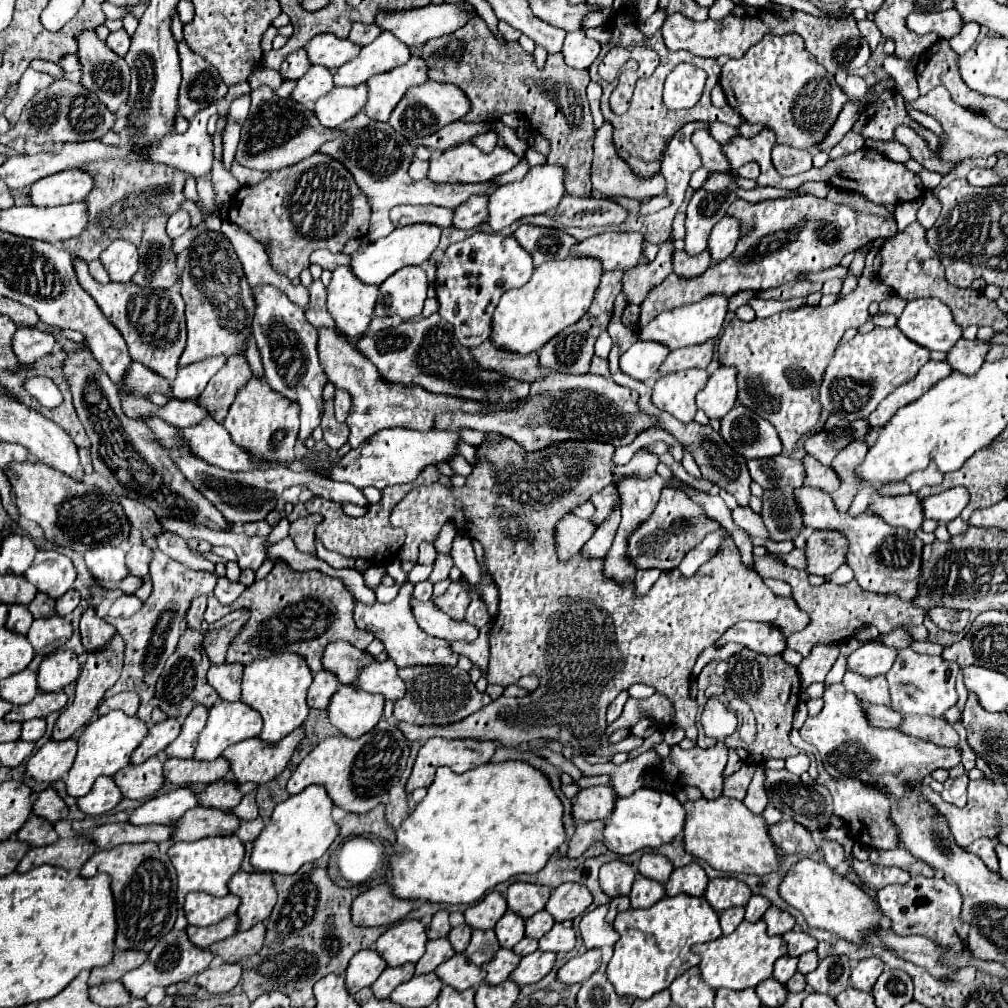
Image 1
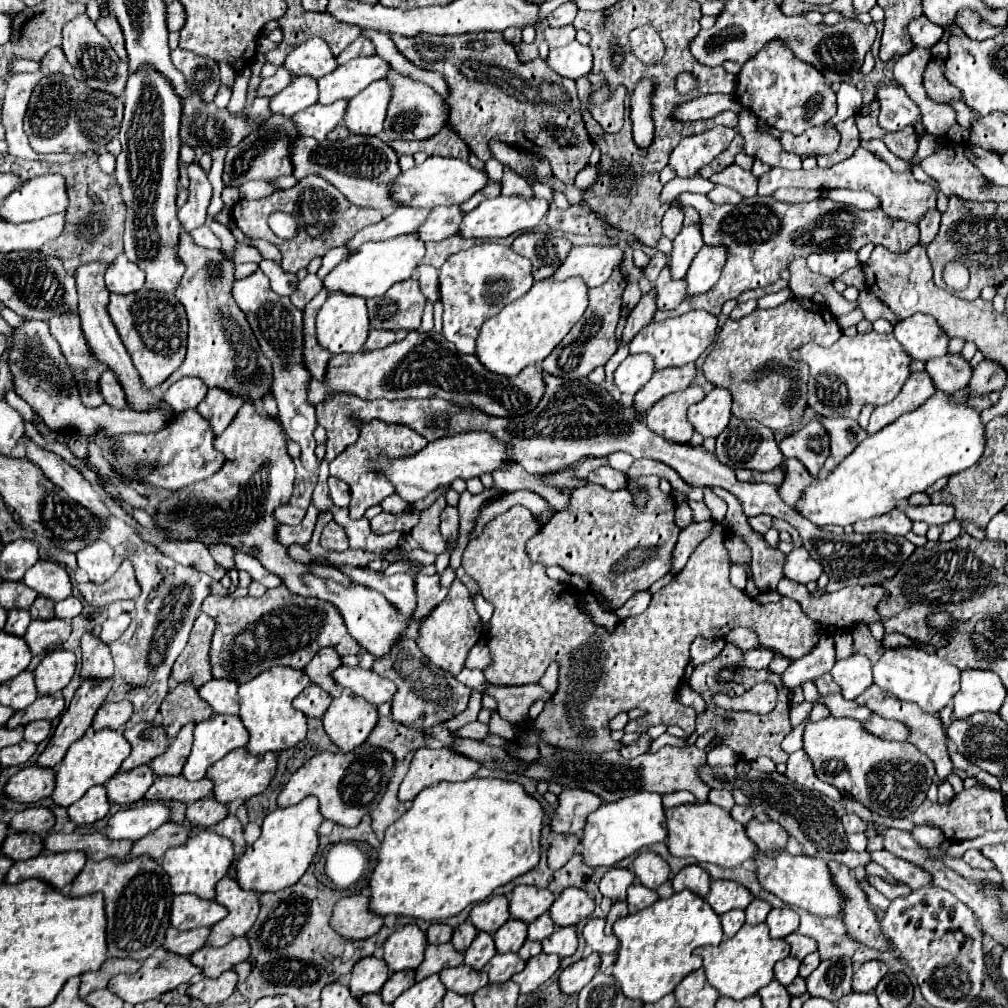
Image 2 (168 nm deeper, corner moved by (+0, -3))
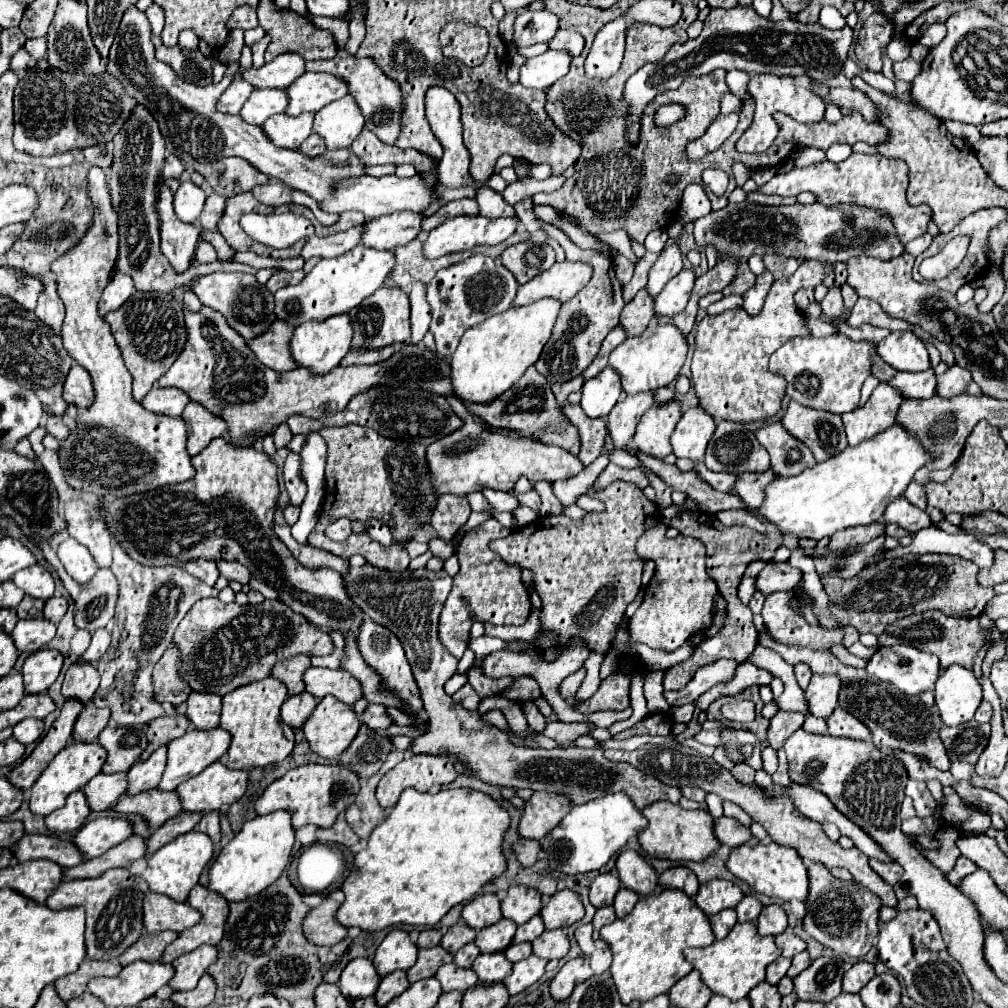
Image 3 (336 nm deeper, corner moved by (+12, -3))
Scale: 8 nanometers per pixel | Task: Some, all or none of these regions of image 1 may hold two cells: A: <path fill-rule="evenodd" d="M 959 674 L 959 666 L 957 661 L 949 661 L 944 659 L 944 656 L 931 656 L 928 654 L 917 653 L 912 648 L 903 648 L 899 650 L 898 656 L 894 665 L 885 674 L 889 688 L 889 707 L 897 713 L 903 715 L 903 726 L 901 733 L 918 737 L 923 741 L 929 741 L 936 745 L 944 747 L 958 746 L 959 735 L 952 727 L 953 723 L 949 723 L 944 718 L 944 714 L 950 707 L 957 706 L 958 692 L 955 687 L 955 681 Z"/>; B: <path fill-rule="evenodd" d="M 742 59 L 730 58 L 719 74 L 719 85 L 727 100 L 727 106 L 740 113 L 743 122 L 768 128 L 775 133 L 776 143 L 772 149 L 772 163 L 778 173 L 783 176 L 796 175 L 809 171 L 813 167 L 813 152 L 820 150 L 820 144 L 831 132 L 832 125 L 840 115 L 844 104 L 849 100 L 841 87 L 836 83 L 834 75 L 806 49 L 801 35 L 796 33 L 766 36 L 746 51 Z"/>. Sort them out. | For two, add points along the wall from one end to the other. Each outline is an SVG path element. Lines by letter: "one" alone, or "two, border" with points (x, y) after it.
A: two, border (903, 716), (919, 714), (943, 717)
B: two, border (776, 143), (807, 150), (811, 153)

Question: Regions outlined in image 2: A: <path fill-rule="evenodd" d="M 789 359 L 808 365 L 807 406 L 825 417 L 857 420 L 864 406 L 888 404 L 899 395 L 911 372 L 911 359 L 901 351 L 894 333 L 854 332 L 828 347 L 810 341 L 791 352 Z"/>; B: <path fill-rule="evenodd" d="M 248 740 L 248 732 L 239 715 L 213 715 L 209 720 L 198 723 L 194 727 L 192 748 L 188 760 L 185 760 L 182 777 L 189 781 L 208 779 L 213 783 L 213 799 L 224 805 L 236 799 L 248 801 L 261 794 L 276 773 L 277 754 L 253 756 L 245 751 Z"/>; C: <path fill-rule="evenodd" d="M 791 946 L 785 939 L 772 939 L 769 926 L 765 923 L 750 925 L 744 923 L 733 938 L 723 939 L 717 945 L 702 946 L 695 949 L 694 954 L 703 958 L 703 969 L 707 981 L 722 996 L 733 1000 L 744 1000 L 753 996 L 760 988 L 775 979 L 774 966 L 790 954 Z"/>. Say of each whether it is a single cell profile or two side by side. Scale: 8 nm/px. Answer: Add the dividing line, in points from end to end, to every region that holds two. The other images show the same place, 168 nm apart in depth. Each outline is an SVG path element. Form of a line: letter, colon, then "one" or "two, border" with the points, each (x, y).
A: one
B: two, border (244, 748), (238, 747), (226, 753), (204, 773), (205, 777)
C: one

